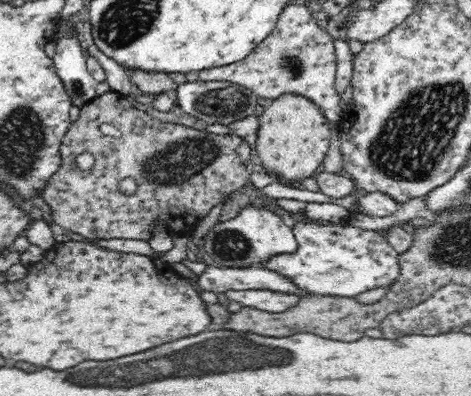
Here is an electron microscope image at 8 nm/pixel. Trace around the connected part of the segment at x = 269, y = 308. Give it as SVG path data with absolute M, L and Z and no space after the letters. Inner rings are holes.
M270 289L232 290L223 295L243 307L252 307L271 313L286 312L294 308L301 300L298 294L287 294Z

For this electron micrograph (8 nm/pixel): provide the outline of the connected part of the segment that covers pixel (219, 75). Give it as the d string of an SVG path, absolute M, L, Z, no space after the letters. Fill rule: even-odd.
M290 4L278 17L274 30L259 42L240 62L200 71L203 81L226 81L252 91L260 98L278 98L281 94L302 94L322 107L328 122L338 121L340 96L335 93L334 81L337 56L334 38L328 29L321 28L304 6Z

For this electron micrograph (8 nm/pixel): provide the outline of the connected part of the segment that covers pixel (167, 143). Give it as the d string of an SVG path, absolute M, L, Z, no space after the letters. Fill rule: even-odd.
M112 90L79 108L78 117L70 121L61 138L58 156L57 171L47 178L40 195L50 209L55 228L75 238L92 240L114 237L150 242L156 224L161 224L165 233L172 237L189 235L223 197L244 185L250 174L259 168L253 147L242 137L222 136L179 123L162 122L136 109L128 97ZM86 152L94 156L94 164L83 170L76 158ZM126 178L136 182L136 190L129 196L120 191L120 182Z

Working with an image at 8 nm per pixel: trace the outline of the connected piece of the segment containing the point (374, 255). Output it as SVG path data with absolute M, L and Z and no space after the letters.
M304 216L294 221L291 231L297 242L294 252L270 255L258 267L276 272L304 293L355 298L371 288L387 288L398 279L399 252L388 242L384 230L367 231L354 225L350 217L330 222Z

